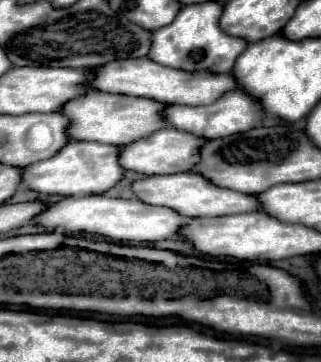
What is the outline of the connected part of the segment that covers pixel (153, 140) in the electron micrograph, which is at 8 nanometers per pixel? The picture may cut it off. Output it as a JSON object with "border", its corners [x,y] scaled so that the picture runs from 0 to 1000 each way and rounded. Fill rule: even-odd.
{"border":[[[495,356],[439,390],[414,390],[383,401],[371,417],[371,456],[402,472],[427,472],[439,483],[526,483],[526,478],[576,478],[595,472],[601,456],[620,445],[620,412],[645,390],[607,378],[595,367],[564,367],[551,356]]]}

